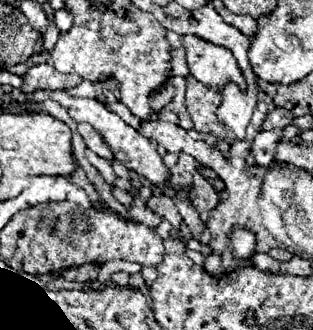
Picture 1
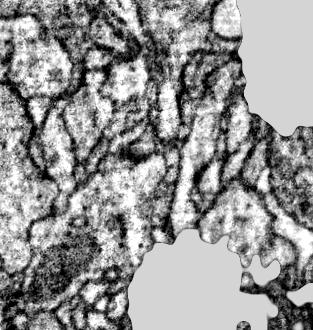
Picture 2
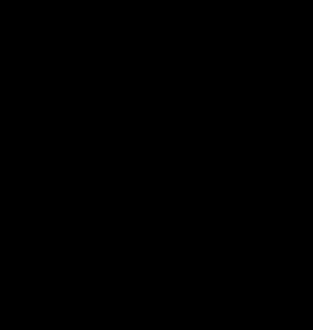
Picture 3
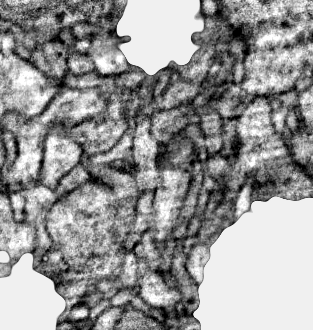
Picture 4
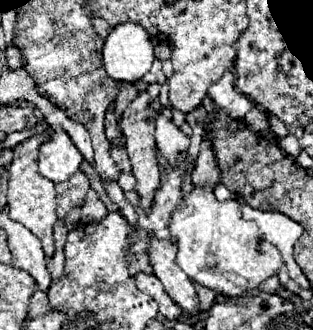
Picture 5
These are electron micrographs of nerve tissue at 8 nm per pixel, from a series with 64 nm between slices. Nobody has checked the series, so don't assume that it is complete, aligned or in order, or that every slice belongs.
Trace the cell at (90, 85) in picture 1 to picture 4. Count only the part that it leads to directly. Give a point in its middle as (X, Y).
(148, 249)

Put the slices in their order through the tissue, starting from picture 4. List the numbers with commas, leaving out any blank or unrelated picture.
4, 1, 2, 5

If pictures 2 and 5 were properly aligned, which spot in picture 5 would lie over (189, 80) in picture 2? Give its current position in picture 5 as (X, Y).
(113, 131)

